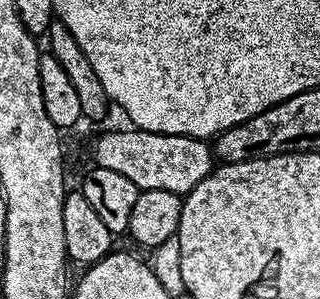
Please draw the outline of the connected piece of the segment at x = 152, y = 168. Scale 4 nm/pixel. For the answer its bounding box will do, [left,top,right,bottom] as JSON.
[93,131,215,196]

